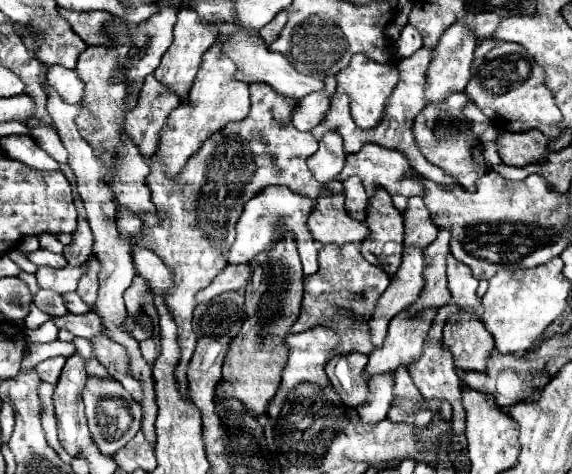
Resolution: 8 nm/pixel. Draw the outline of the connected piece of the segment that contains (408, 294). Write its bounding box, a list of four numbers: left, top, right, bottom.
[368,246,426,348]

